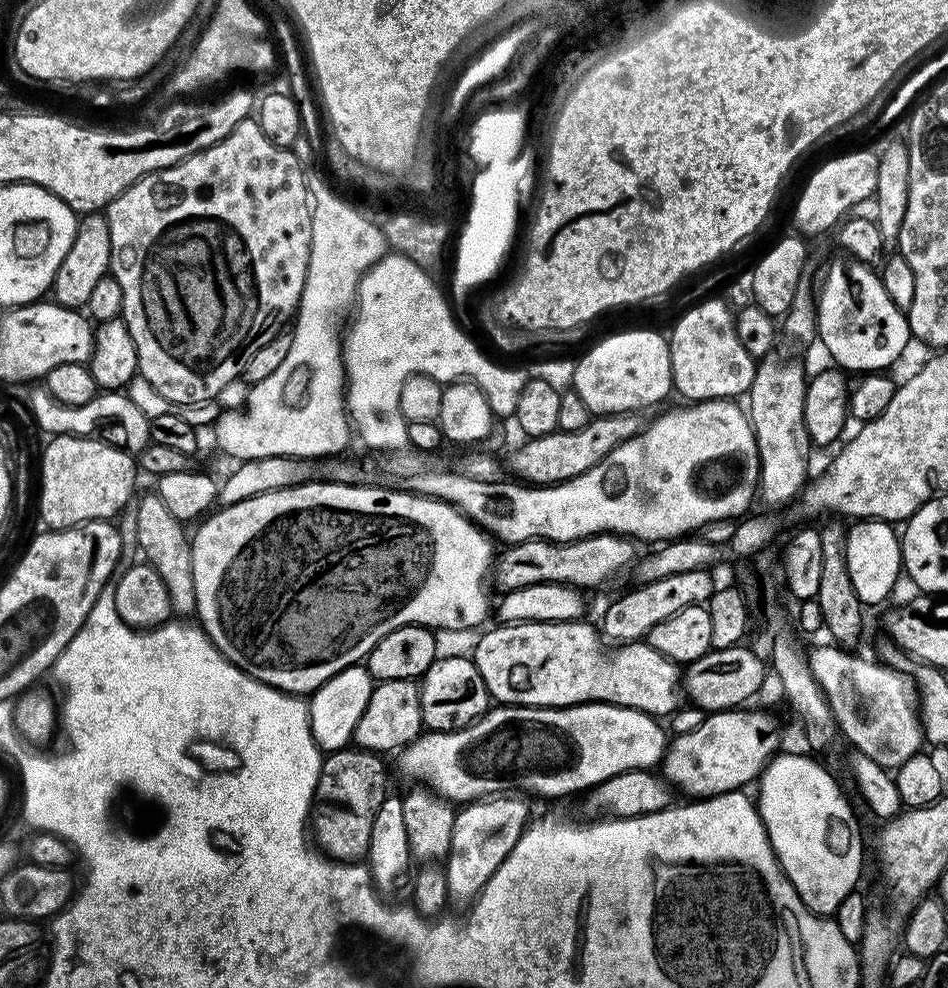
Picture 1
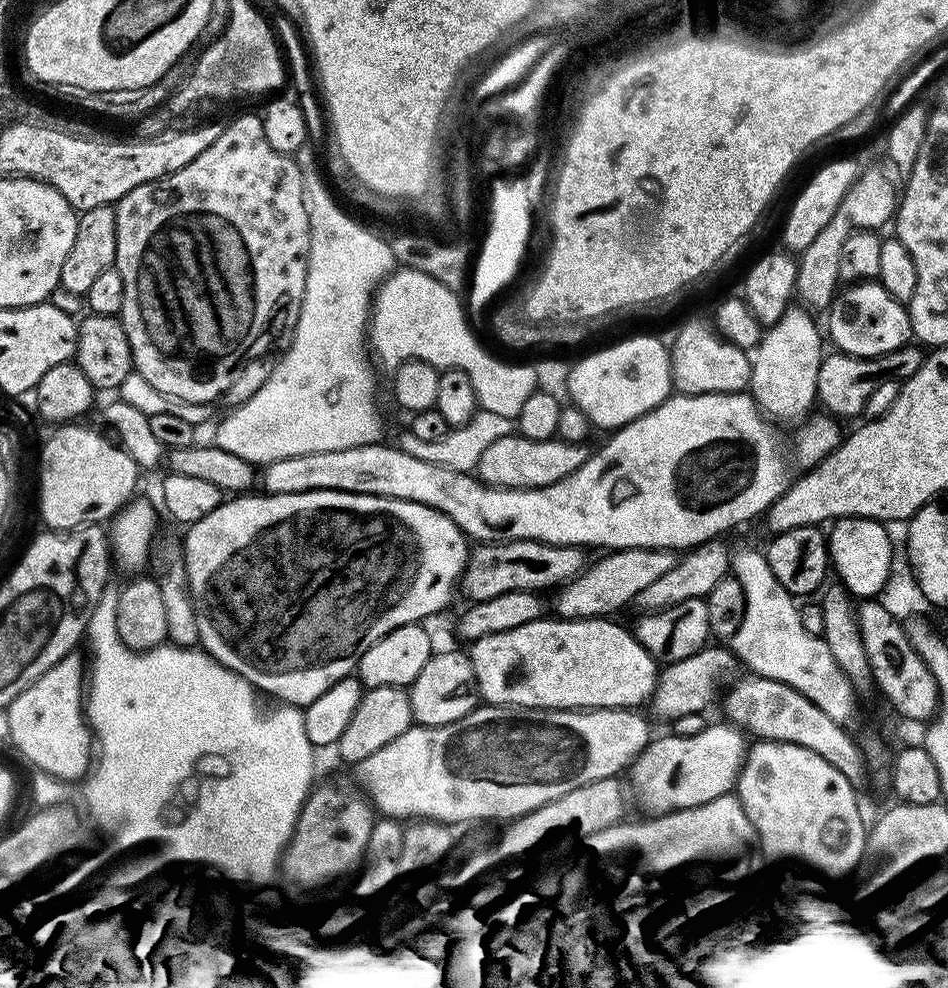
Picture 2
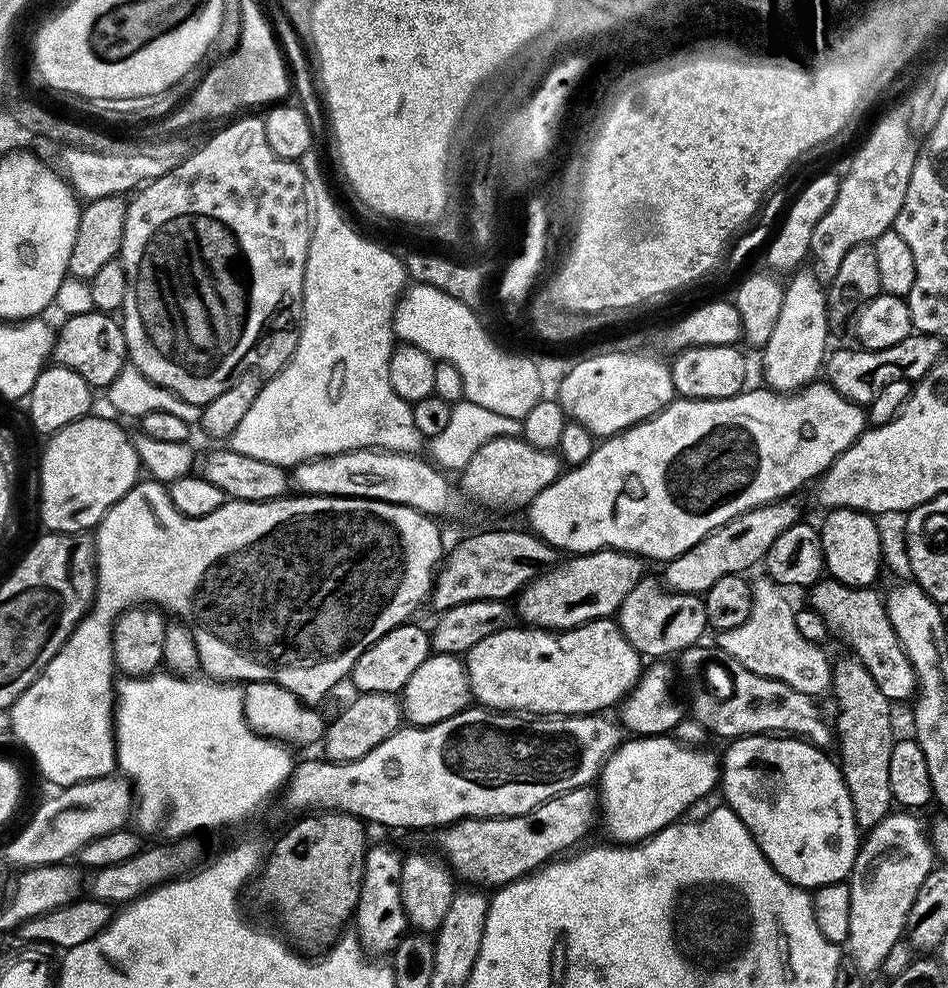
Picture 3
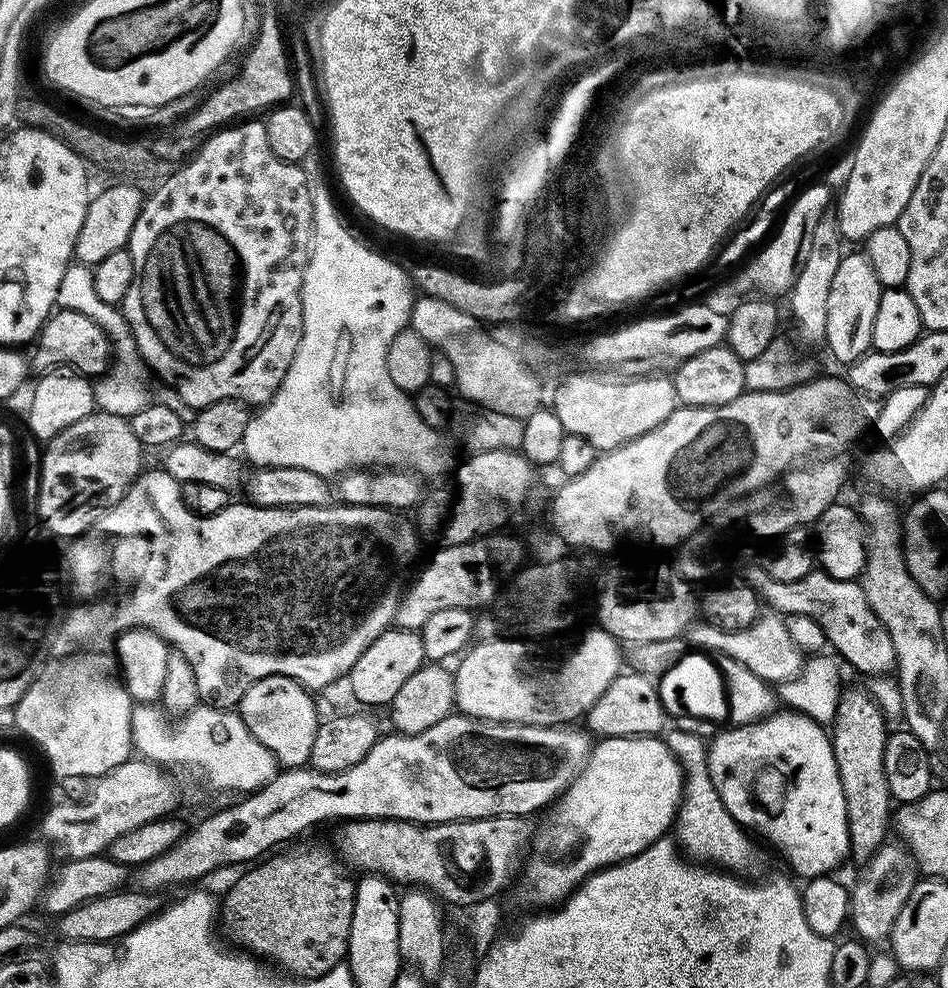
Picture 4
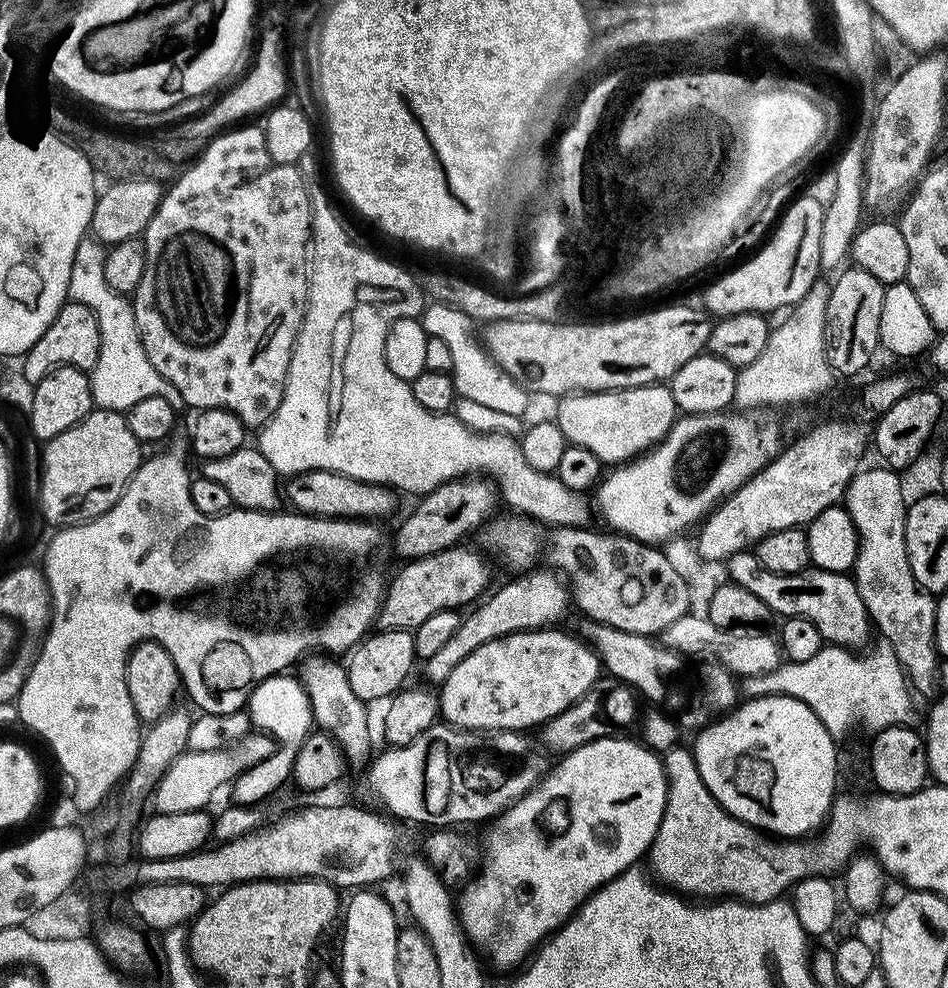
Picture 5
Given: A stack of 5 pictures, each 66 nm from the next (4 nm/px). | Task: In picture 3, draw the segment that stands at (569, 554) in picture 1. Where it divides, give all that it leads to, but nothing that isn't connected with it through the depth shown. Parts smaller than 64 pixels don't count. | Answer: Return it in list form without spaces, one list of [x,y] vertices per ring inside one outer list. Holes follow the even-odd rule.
[[[496,528],[493,532],[476,532],[473,536],[458,541],[453,548],[451,545],[450,551],[443,557],[432,585],[431,607],[444,613],[460,603],[478,602],[479,600],[507,601],[508,596],[515,597],[533,579],[546,573],[557,563],[557,549],[551,544],[544,543],[535,532],[523,531],[519,532],[516,528]]]

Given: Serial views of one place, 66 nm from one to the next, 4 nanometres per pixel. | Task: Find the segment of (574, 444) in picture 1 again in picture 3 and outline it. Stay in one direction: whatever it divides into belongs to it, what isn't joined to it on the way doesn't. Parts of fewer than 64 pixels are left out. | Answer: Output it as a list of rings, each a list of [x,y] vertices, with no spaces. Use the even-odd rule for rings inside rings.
[[[519,436],[496,437],[474,454],[469,464],[459,473],[458,484],[469,501],[477,500],[484,508],[522,510],[560,475],[562,461],[555,451],[530,446]]]

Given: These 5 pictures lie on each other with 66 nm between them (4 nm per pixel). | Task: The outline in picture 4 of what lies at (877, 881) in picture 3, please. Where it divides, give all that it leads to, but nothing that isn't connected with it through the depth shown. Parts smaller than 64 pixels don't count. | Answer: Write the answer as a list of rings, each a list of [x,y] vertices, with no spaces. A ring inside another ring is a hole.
[[[885,842],[868,860],[863,861],[860,877],[850,888],[850,924],[856,927],[855,935],[861,941],[887,941],[899,911],[905,906],[908,895],[918,881],[918,869],[903,843]]]

